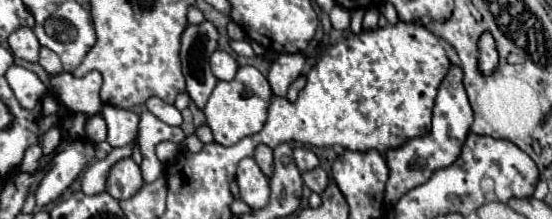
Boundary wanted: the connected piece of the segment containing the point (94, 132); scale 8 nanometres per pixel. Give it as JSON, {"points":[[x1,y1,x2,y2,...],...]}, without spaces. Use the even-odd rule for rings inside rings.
{"points":[[92,115,86,119,86,137,94,145,106,141,106,121,100,115]]}

